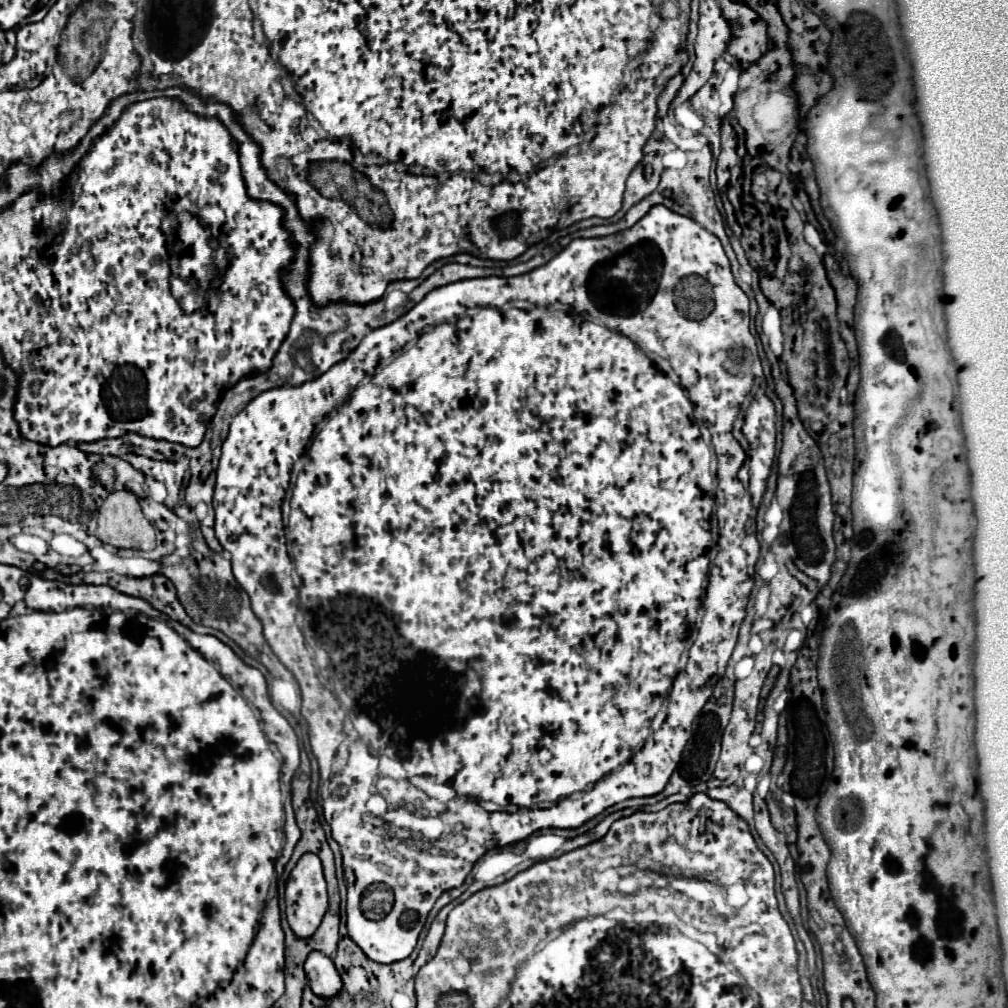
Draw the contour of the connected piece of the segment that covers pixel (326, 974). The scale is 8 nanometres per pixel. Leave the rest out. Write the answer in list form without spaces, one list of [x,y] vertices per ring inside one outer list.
[[[319,951],[309,953],[309,957],[305,961],[305,973],[309,979],[309,987],[313,989],[313,993],[317,997],[331,999],[331,997],[335,997],[335,993],[339,993],[339,989],[343,989],[341,975],[339,975],[333,959],[329,959],[327,955],[323,955]]]

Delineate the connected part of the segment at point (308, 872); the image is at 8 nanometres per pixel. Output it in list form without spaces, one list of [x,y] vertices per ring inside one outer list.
[[[307,853],[299,859],[297,867],[291,871],[291,877],[285,887],[285,903],[287,903],[287,921],[295,937],[307,939],[315,933],[315,929],[321,925],[321,919],[327,911],[327,887],[323,879],[321,861],[317,855]]]

